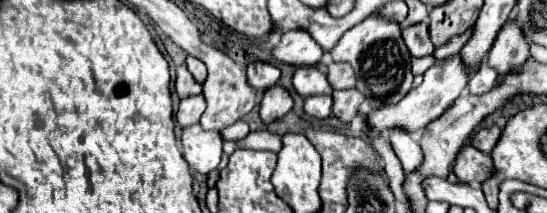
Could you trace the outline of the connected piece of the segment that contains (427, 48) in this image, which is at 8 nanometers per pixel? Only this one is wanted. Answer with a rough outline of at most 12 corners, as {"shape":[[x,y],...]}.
{"shape":[[427,21],[403,29],[413,57],[433,55]]}

